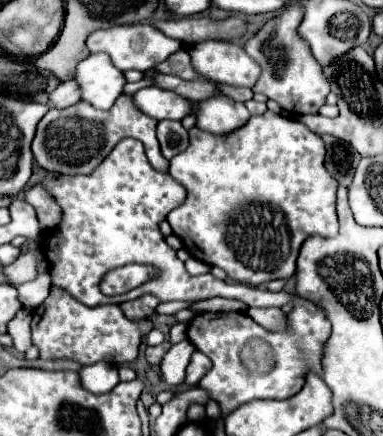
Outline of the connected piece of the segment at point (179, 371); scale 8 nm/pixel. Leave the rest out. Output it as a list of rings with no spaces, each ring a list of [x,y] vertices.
[[[189,340],[173,344],[171,350],[163,356],[163,362],[159,364],[161,380],[169,386],[181,384],[185,378],[185,368],[187,368],[193,352],[195,352],[195,346],[191,346]]]

